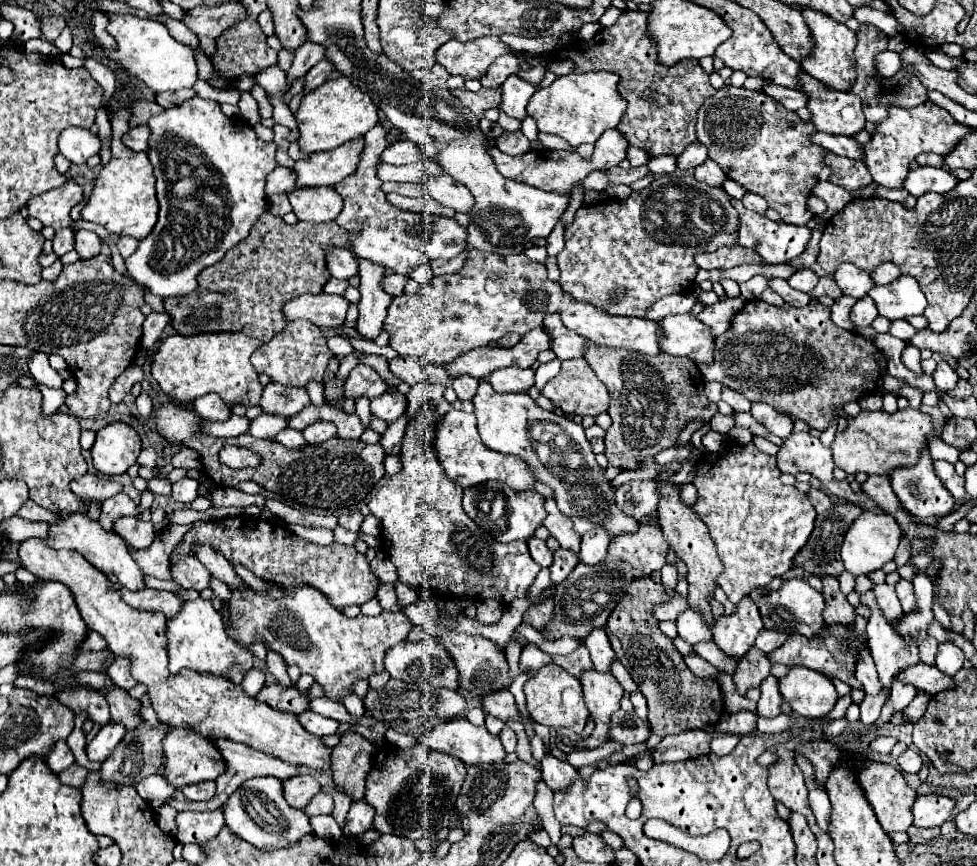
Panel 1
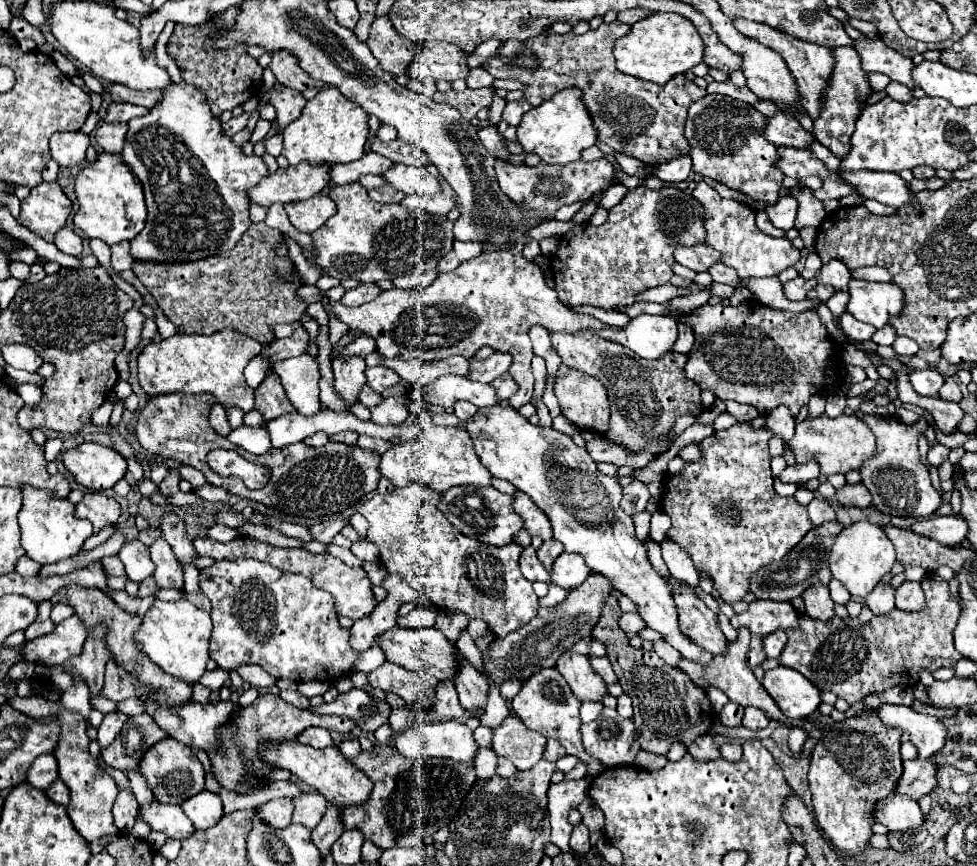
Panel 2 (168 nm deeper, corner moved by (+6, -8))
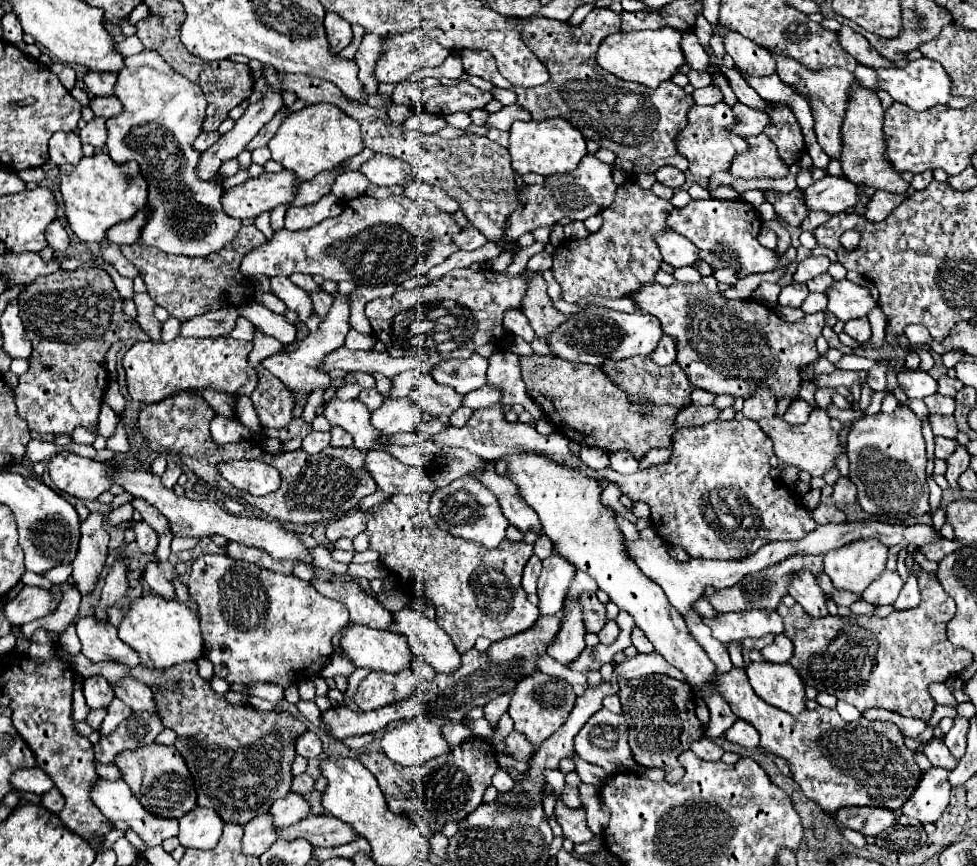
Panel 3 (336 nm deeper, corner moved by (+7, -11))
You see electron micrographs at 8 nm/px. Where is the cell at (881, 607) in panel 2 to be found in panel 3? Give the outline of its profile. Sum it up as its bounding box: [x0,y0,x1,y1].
[863,571,903,605]

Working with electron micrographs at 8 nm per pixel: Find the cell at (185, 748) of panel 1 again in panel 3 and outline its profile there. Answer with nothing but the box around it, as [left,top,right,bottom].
[115,743,197,819]

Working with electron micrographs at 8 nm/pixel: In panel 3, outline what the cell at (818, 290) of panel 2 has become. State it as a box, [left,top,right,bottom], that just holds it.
[807,273,833,293]

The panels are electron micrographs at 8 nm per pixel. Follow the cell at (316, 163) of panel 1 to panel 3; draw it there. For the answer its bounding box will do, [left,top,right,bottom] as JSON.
[221,169,299,217]

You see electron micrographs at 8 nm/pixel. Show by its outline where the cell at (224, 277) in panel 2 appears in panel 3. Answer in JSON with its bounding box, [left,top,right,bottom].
[121,227,267,321]

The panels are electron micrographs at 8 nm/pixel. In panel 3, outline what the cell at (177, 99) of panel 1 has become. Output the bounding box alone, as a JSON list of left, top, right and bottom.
[83,71,117,97]

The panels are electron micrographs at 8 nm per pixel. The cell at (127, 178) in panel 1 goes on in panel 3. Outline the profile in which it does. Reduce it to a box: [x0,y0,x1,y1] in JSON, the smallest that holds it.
[61,153,147,243]

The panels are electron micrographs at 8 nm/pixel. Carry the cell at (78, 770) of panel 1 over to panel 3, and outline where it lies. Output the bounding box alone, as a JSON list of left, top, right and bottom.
[43,789,65,815]

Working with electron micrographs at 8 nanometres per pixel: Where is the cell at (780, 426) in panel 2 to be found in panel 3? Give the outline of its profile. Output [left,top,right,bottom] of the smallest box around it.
[783,399,813,425]

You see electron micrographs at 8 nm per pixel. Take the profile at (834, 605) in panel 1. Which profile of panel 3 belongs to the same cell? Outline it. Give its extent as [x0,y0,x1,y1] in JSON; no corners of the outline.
[789,571,827,617]

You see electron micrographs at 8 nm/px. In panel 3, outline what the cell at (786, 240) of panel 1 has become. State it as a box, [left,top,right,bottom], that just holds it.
[667,199,779,285]

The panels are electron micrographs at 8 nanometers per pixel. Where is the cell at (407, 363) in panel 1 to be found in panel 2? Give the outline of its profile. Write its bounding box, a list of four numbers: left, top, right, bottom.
[366,366,400,392]

